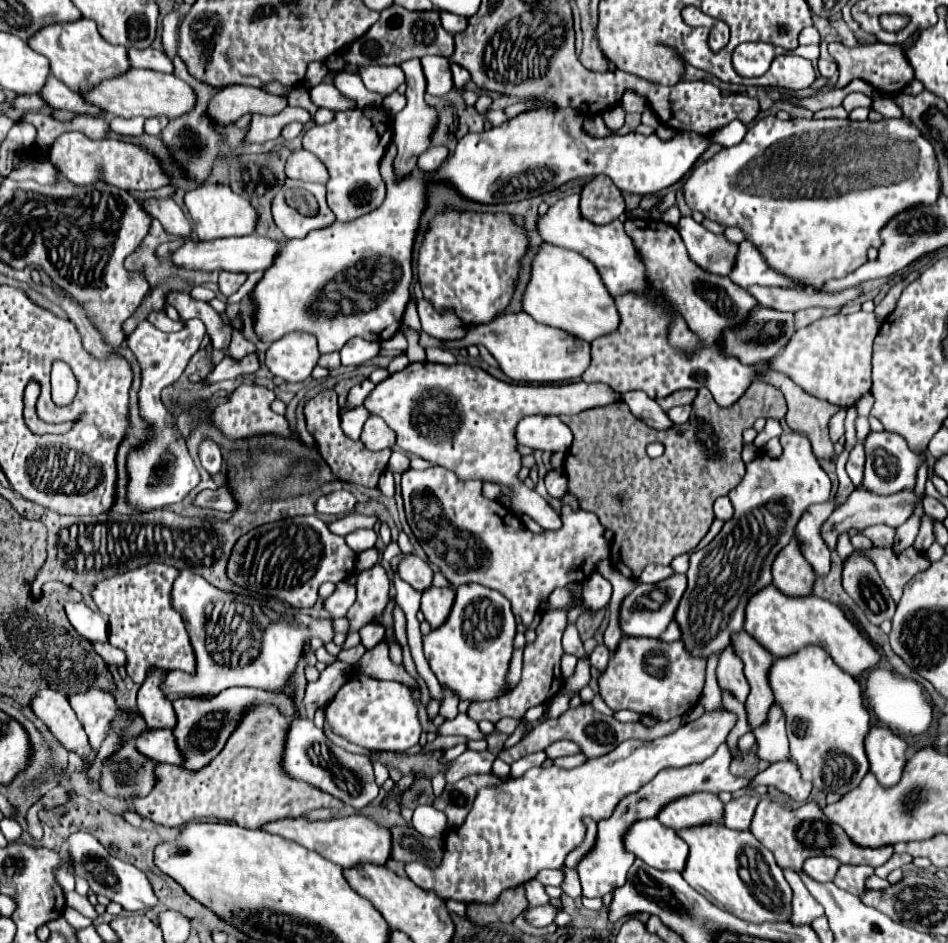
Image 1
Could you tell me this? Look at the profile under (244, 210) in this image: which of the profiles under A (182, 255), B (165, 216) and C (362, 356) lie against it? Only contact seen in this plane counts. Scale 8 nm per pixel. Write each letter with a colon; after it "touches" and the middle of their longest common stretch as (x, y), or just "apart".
A: touches (226, 237)
B: touches (190, 221)
C: apart

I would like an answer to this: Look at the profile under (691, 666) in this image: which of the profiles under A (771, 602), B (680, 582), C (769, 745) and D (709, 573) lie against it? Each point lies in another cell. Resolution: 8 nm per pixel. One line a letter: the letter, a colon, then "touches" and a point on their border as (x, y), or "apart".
A: apart
B: touches (640, 637)
C: apart
D: touches (689, 652)

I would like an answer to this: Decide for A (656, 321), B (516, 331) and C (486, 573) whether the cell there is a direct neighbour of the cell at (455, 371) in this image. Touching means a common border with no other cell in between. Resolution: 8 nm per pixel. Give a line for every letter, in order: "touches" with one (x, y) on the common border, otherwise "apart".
A: touches (604, 384)
B: touches (547, 383)
C: touches (458, 476)

